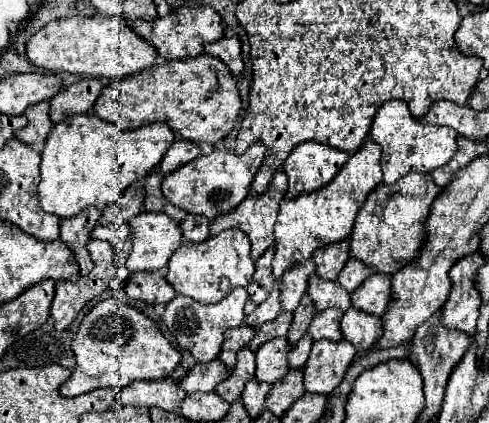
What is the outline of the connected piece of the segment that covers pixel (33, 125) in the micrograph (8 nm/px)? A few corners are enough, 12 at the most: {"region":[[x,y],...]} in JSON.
{"region":[[48,102],[30,106],[28,126],[16,132],[36,152],[52,130]]}

